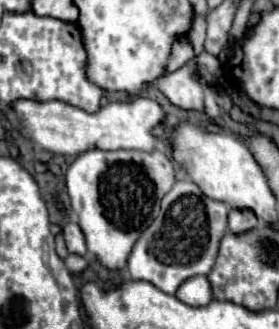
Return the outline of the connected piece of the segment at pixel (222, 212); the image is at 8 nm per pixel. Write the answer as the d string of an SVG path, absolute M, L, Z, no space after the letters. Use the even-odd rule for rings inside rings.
M176 181L162 199L160 215L134 243L128 257L130 277L134 281L148 281L160 291L174 295L184 279L208 275L214 267L220 241L228 231L228 211L230 207L226 203L206 197L194 181Z

